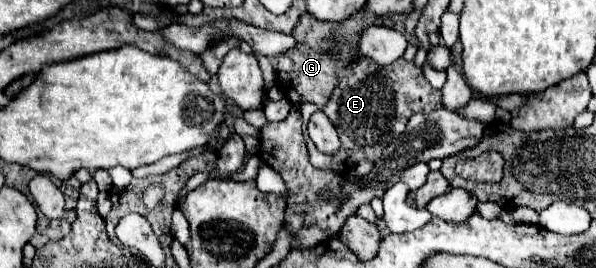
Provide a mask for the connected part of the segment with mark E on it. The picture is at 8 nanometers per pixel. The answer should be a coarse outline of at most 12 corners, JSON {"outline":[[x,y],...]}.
{"outline":[[357,58],[323,110],[341,150],[311,164],[347,172],[377,162],[411,114],[443,108],[423,68]]}

